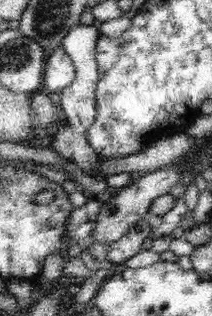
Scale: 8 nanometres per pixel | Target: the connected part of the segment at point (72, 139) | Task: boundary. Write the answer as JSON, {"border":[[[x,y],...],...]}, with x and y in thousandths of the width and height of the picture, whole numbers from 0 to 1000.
{"border":[[[377,73],[358,82],[292,133],[297,155],[330,174],[344,203],[354,206],[349,253],[288,288],[283,335],[302,348],[311,367],[311,399],[283,408],[259,402],[236,415],[245,437],[245,468],[288,497],[302,497],[321,513],[349,516],[387,535],[401,554],[481,566],[500,560],[467,557],[458,544],[458,491],[439,465],[420,456],[415,408],[439,392],[439,373],[453,370],[453,285],[458,253],[467,250],[467,222],[453,190],[453,142],[476,101],[462,76],[406,79]]]}

